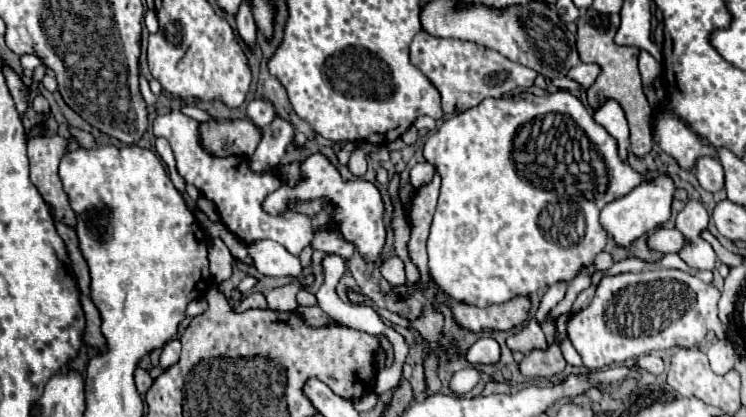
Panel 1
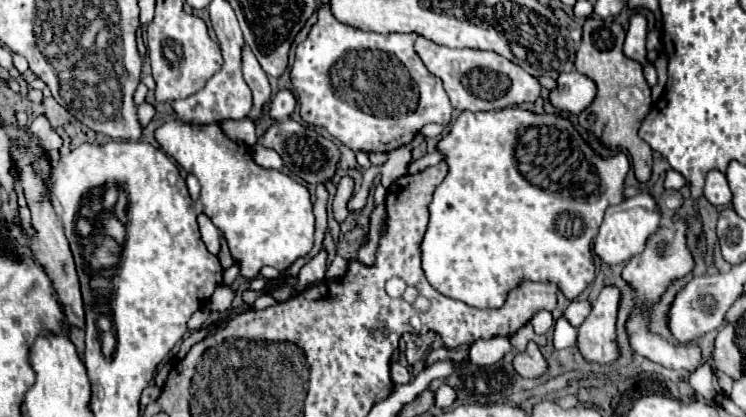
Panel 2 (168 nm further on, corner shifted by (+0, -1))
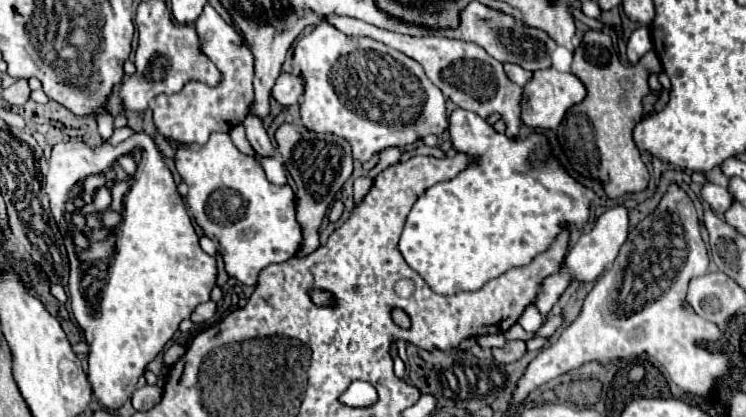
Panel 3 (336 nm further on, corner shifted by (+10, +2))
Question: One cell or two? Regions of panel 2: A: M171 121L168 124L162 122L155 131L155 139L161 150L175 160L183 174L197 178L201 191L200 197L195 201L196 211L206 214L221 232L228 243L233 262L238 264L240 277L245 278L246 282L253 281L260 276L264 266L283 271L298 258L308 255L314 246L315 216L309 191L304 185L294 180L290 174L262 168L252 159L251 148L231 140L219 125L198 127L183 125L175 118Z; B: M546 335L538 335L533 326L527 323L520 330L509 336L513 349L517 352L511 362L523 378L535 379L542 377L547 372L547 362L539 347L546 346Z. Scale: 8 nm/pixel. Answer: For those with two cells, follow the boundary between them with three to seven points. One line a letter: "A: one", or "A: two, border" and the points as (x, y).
A: one
B: two, border (539, 346), (531, 340), (524, 350), (517, 352)

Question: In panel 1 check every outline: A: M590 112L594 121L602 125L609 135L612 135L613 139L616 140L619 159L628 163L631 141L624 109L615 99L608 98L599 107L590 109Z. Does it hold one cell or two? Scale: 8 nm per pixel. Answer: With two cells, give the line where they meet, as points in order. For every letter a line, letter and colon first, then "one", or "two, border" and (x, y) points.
A: one

